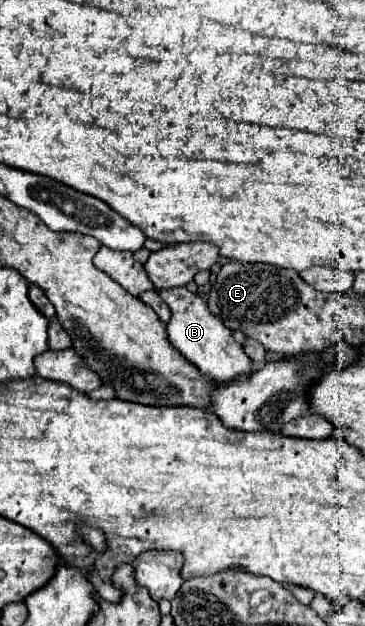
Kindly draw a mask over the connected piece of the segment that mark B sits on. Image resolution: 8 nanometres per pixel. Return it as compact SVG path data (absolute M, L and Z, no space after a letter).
M174 287L166 291L158 291L160 297L168 303L172 317L166 325L170 343L190 361L194 363L204 375L210 375L218 383L232 383L240 379L248 379L254 371L252 361L246 357L244 349L232 339L232 331L210 313L204 299L200 299L196 293L190 293L186 287Z

